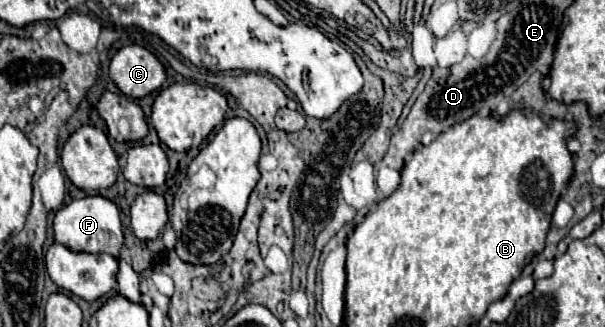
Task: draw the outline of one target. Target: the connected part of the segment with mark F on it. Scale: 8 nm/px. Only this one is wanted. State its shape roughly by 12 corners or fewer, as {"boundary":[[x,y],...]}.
{"boundary":[[100,195],[54,217],[56,243],[120,257],[118,207]]}

